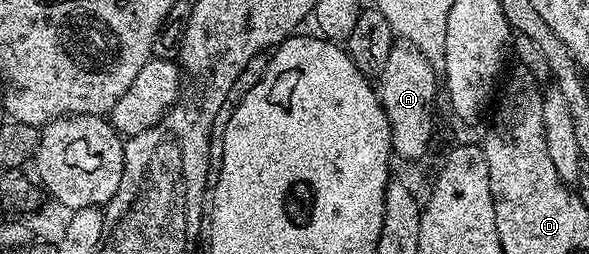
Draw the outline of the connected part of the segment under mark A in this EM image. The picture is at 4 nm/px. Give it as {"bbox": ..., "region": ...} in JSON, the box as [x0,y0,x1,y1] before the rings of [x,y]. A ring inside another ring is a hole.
{"bbox":[377,42,437,160],"region":[[[395,42],[389,50],[388,57],[385,58],[384,72],[377,79],[377,91],[379,93],[379,101],[383,103],[383,109],[391,123],[391,146],[397,153],[398,159],[400,156],[403,160],[419,160],[426,154],[427,147],[431,144],[431,135],[435,132],[435,76],[437,80],[437,70],[425,58],[425,54],[421,54],[421,50],[417,50],[413,45],[406,42]]]}

